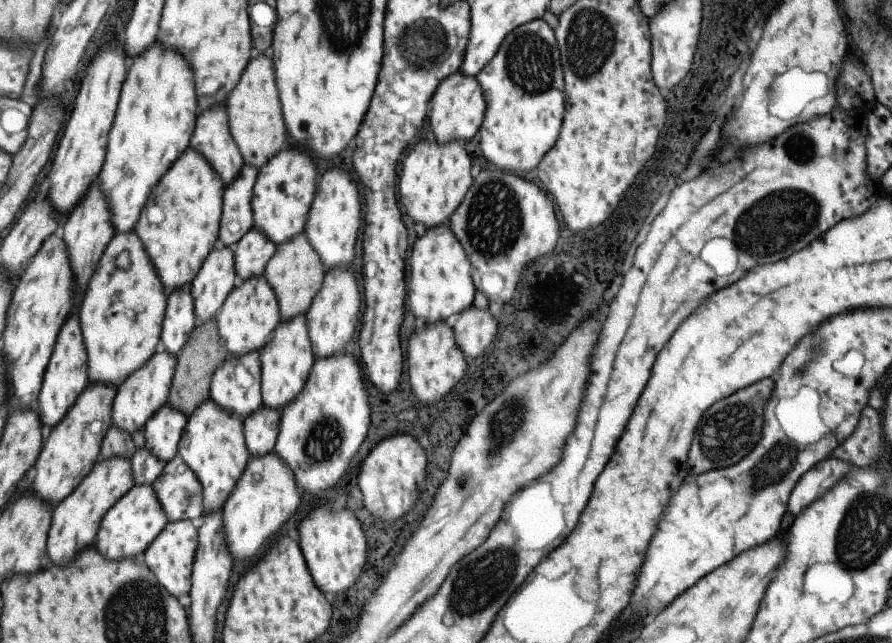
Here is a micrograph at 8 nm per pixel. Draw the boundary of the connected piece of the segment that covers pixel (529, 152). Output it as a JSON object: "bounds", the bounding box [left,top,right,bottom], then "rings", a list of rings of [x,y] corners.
{"bounds":[475,17,565,175],"rings":[[[541,17],[514,28],[475,77],[485,103],[478,128],[483,158],[496,169],[515,175],[535,168],[557,140],[565,110],[563,76],[554,32]]]}

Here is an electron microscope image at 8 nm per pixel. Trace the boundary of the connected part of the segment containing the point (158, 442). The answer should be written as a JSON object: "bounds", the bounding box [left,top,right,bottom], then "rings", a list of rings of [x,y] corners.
{"bounds":[144,404,186,464],"rings":[[[165,404],[144,424],[144,446],[164,464],[176,455],[186,417],[180,410]]]}

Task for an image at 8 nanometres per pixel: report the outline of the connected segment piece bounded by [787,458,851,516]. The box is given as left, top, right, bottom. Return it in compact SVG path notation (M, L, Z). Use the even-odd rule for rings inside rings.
M835 458L815 464L811 470L807 470L801 476L801 480L791 490L787 501L789 514L797 516L813 500L821 498L821 494L827 492L835 482L839 482L849 470L851 470L849 464L843 464L843 462L835 460Z

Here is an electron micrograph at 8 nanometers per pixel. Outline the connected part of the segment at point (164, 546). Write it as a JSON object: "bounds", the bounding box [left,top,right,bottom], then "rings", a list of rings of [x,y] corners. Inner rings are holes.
{"bounds":[142,519,197,595],"rings":[[[189,519],[168,522],[142,552],[144,563],[171,595],[188,594],[190,574],[197,546],[197,523]]]}

